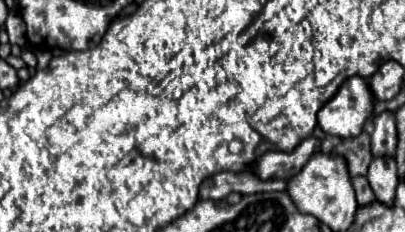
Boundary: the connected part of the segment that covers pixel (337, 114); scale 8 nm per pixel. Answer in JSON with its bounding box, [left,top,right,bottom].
[318,76,374,138]

